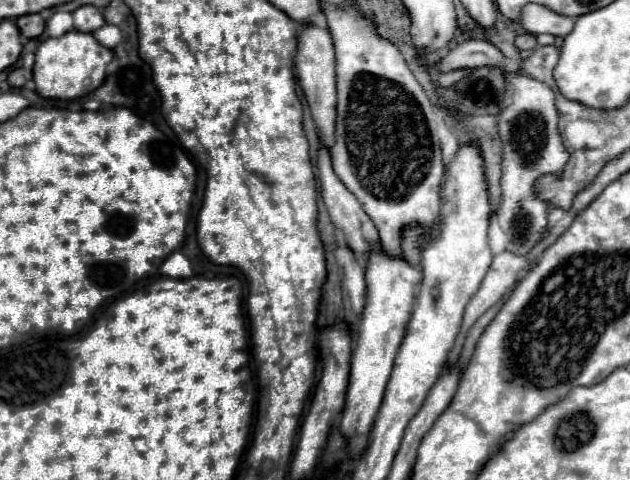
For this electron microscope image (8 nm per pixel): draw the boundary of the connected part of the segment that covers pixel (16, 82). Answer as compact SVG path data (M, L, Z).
M17 67L17 69L13 69L13 71L9 73L7 83L9 83L11 87L23 87L29 79L31 79L31 71L27 71L27 69L23 69L23 67Z

